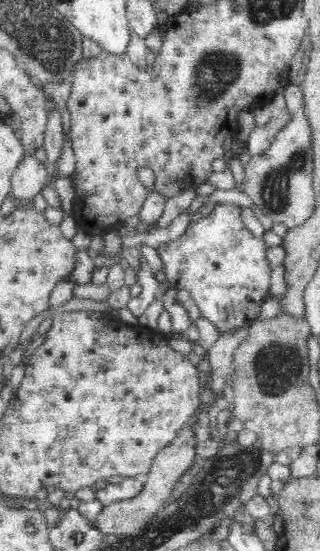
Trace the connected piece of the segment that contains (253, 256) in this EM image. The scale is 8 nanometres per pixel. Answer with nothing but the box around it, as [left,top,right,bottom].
[157,204,270,331]

